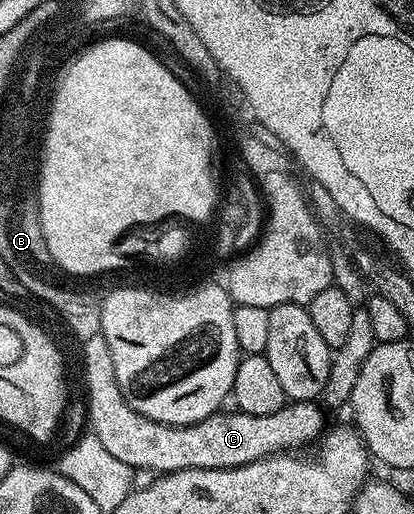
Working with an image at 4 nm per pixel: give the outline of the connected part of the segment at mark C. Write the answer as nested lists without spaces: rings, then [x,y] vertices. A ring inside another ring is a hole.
[[[89,373],[89,381],[96,384],[86,397],[88,417],[92,420],[91,432],[95,433],[98,439],[102,439],[102,444],[106,451],[110,451],[110,455],[122,459],[122,463],[126,463],[133,471],[153,469],[153,474],[163,475],[183,469],[237,469],[263,457],[271,457],[285,451],[303,450],[311,446],[326,429],[325,410],[316,401],[286,403],[281,409],[274,411],[274,415],[246,415],[239,411],[231,411],[232,413],[221,411],[193,425],[160,425],[157,421],[138,415],[129,407],[114,373]]]

